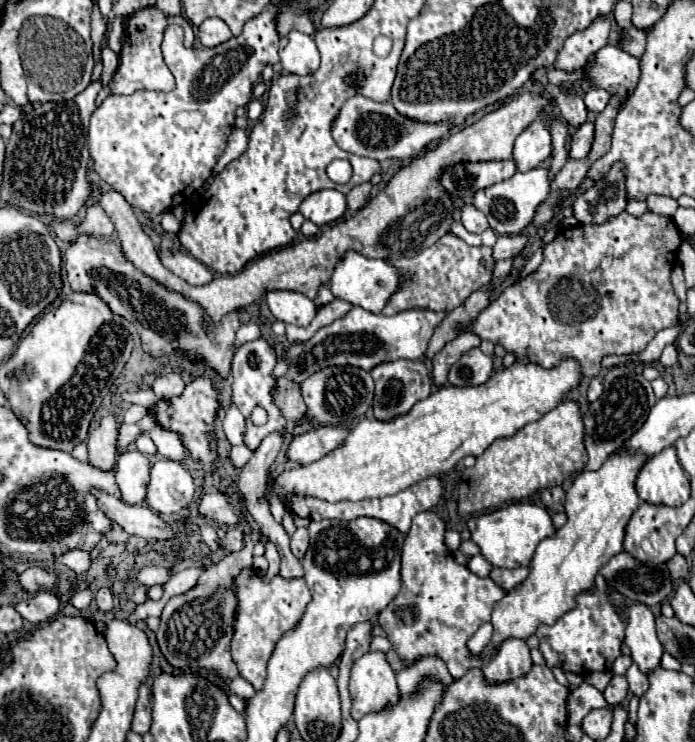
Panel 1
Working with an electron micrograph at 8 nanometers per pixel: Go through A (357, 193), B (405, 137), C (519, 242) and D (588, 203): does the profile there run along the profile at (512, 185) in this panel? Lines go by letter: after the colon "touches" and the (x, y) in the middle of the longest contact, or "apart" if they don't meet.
A: apart
B: apart
C: touches (510, 233)
D: apart

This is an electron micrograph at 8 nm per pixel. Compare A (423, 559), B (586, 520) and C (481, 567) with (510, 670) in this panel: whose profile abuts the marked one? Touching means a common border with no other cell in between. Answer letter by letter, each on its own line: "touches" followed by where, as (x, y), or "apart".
A: touches (486, 663)
B: touches (511, 638)
C: apart

